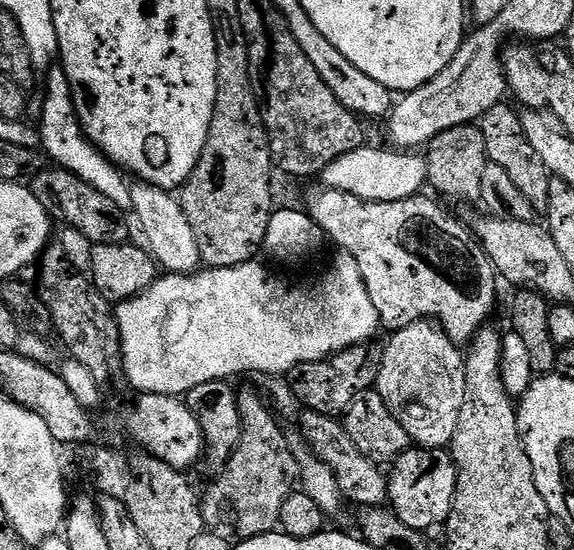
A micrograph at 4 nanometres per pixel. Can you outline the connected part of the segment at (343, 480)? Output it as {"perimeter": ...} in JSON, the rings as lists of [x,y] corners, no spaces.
{"perimeter":[[[305,410],[304,420],[300,427],[304,430],[303,442],[308,444],[313,456],[318,458],[336,473],[336,480],[340,486],[340,494],[345,500],[356,503],[357,508],[382,507],[388,503],[388,477],[377,460],[366,457],[354,441],[346,433],[343,422],[331,415],[323,415],[317,411]]]}

